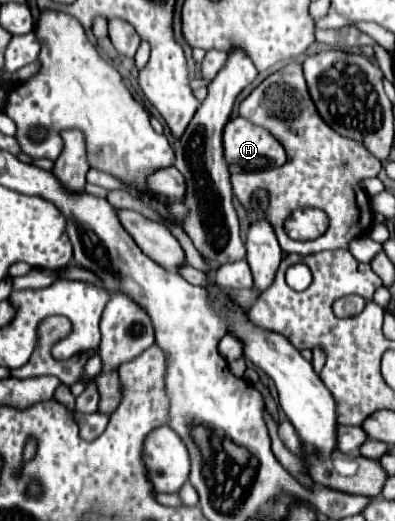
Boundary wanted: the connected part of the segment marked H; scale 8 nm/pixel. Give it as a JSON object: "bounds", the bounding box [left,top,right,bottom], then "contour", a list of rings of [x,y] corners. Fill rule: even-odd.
{"bounds":[222,117,286,173],"contour":[[[234,117],[222,131],[222,147],[230,173],[250,173],[286,163],[282,145],[262,127]]]}

